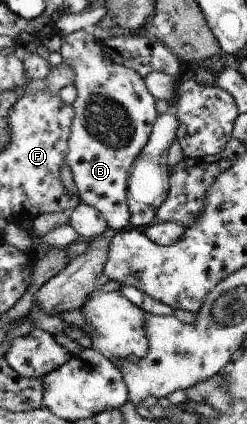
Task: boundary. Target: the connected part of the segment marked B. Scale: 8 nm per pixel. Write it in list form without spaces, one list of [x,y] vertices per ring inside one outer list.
[[[81,32],[62,39],[61,54],[74,70],[74,85],[77,98],[72,104],[75,111],[73,132],[70,135],[70,151],[67,166],[71,167],[74,183],[79,189],[81,201],[95,207],[113,230],[127,230],[131,227],[129,209],[129,171],[139,155],[146,148],[153,134],[153,123],[157,119],[155,99],[147,90],[145,79],[133,68],[111,61],[106,51],[95,40]]]

